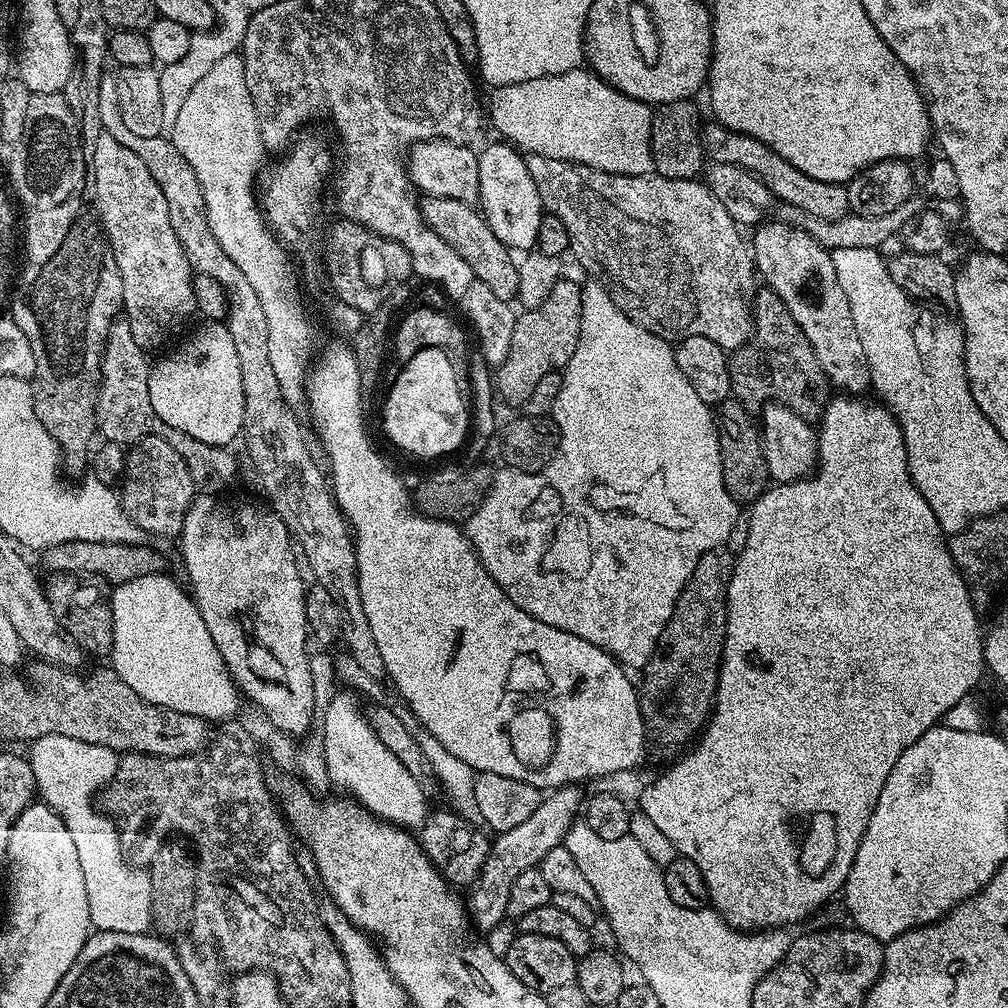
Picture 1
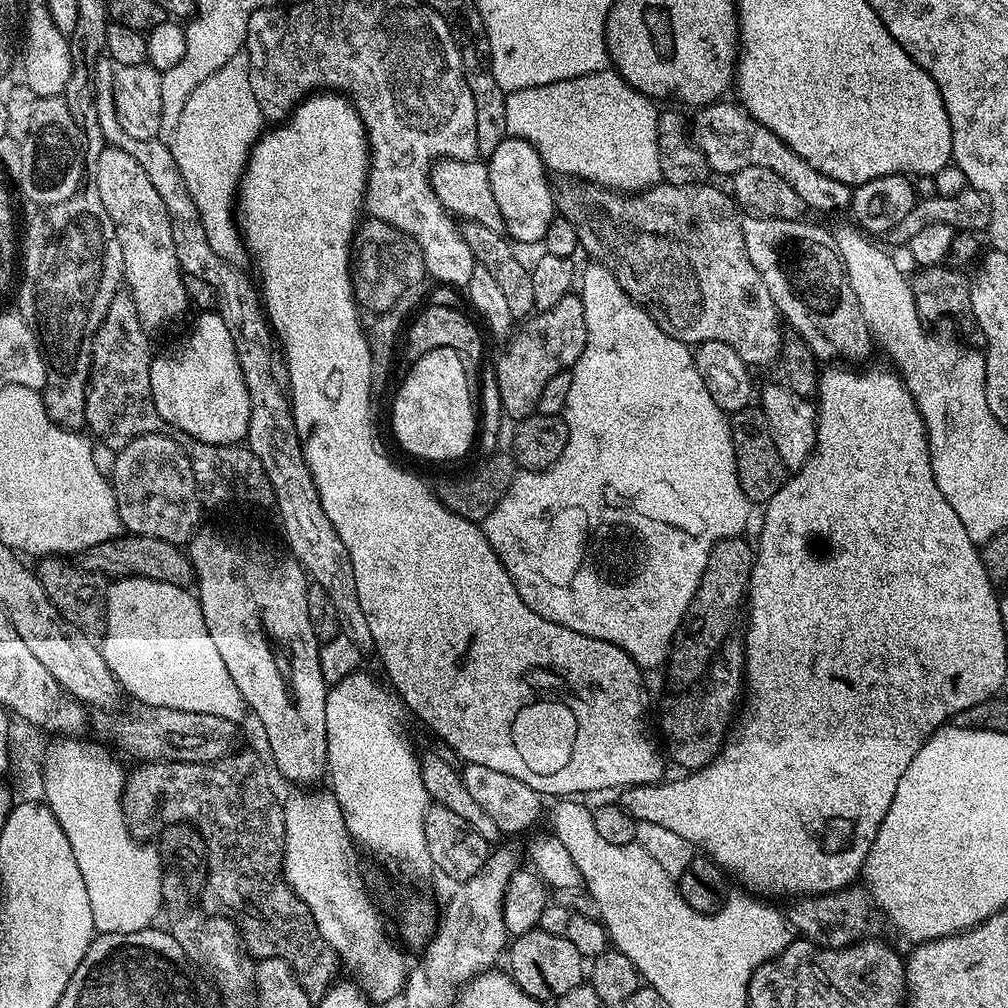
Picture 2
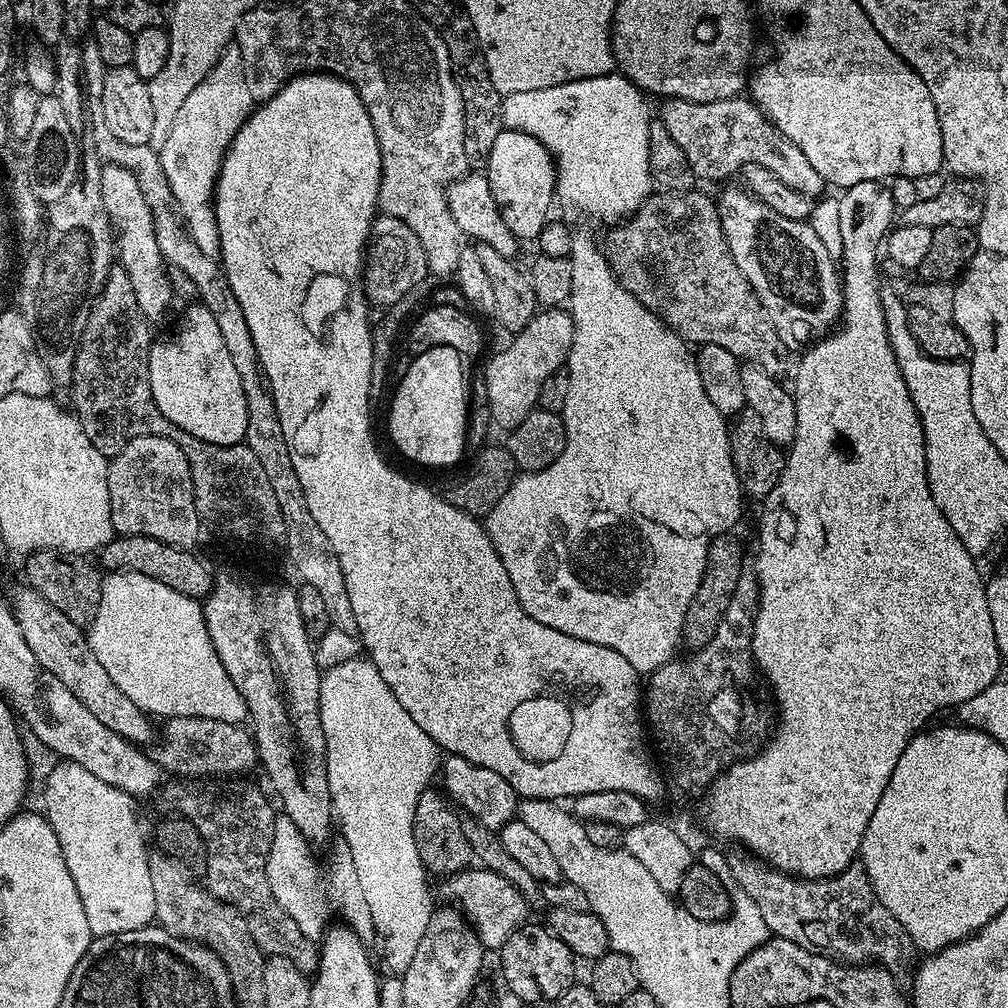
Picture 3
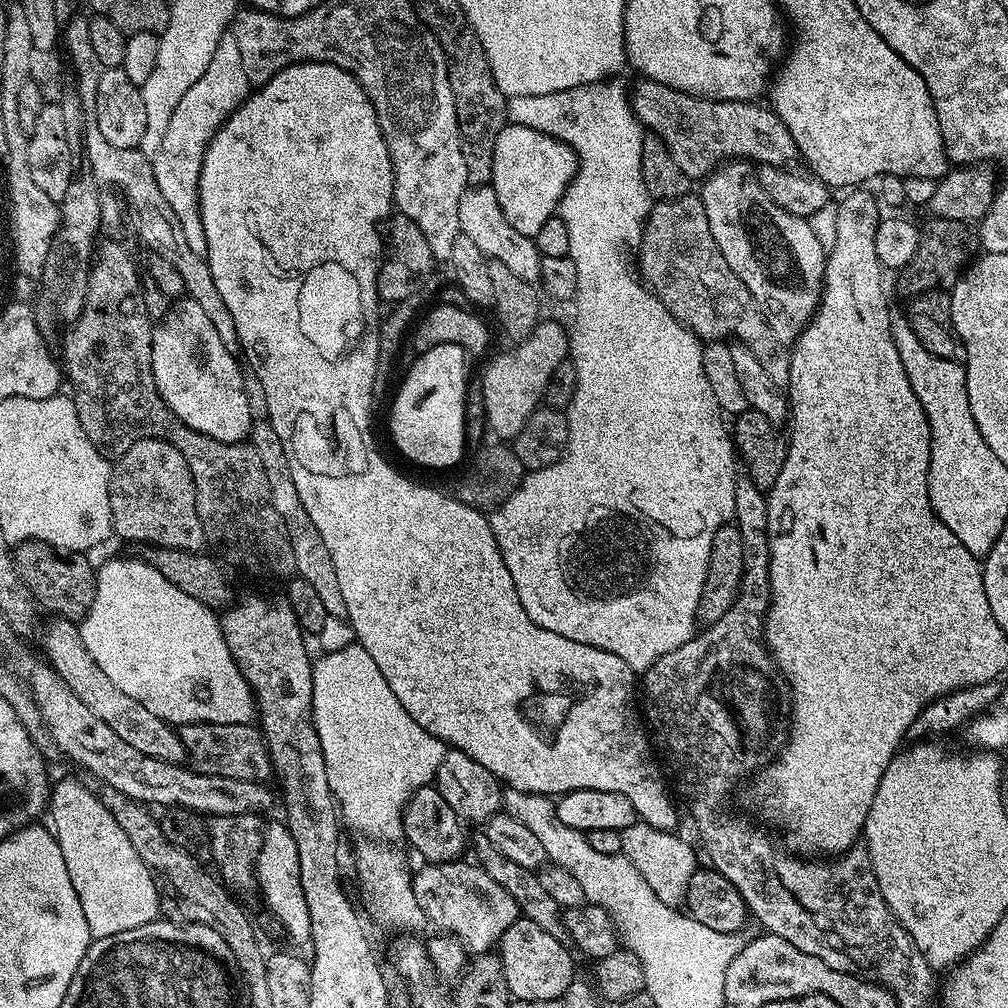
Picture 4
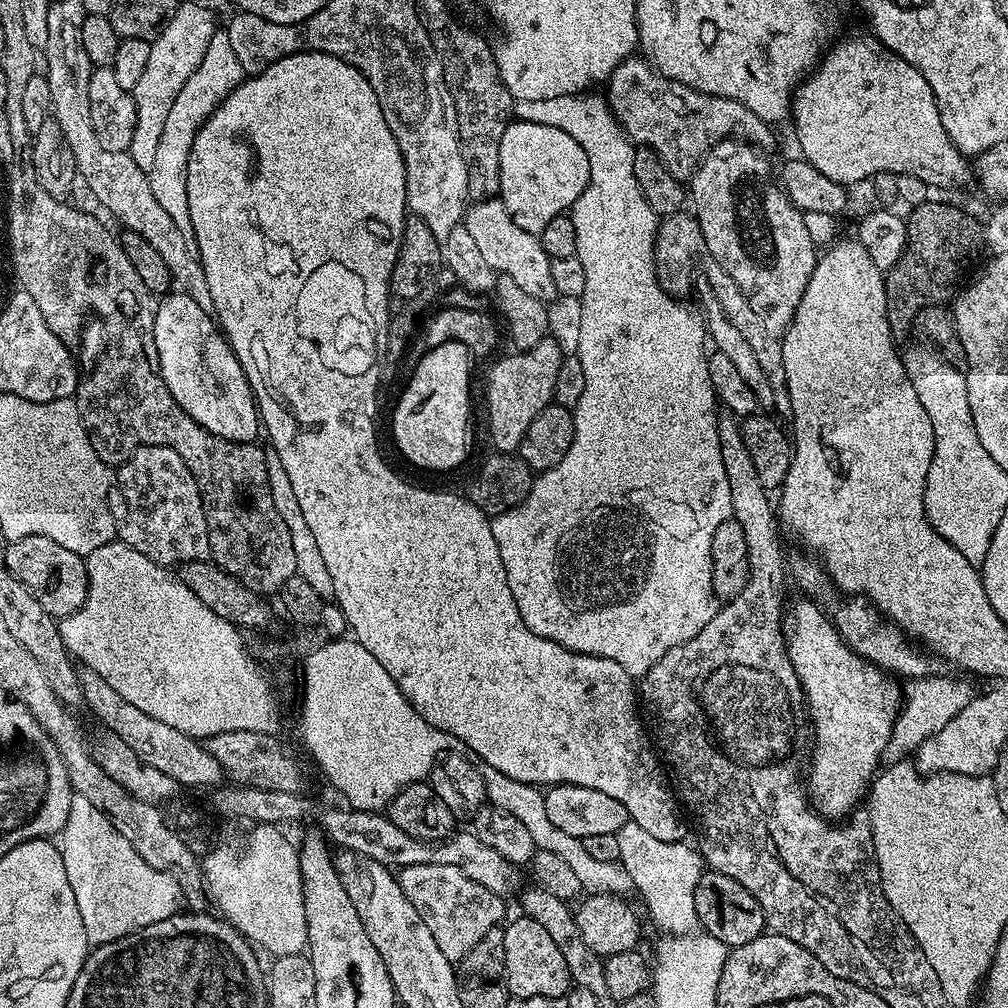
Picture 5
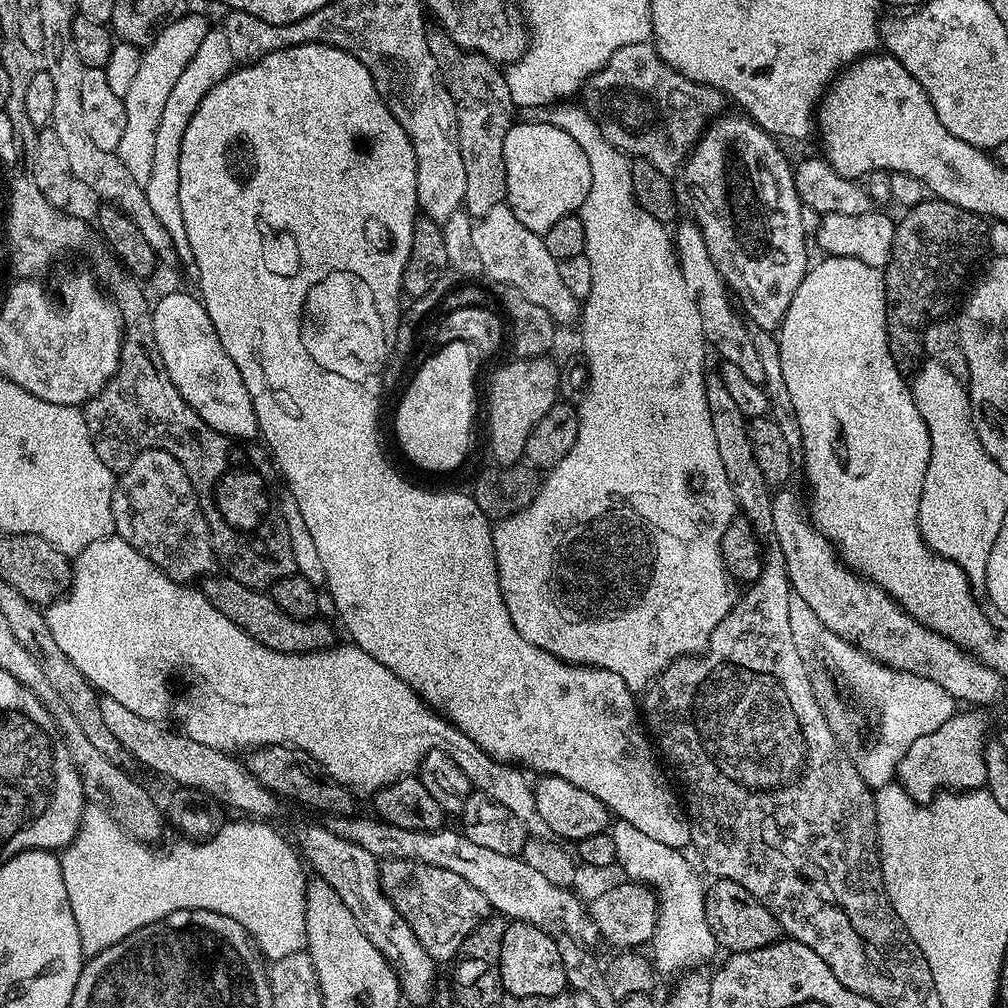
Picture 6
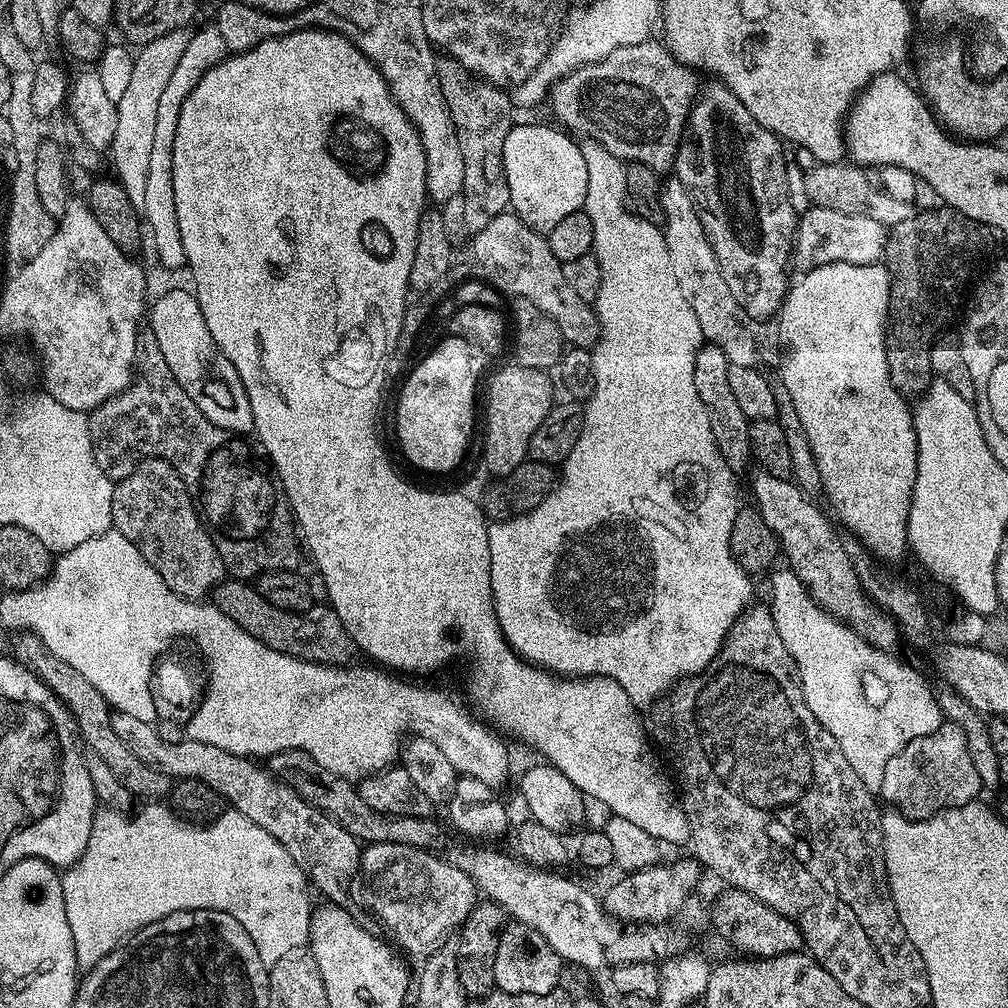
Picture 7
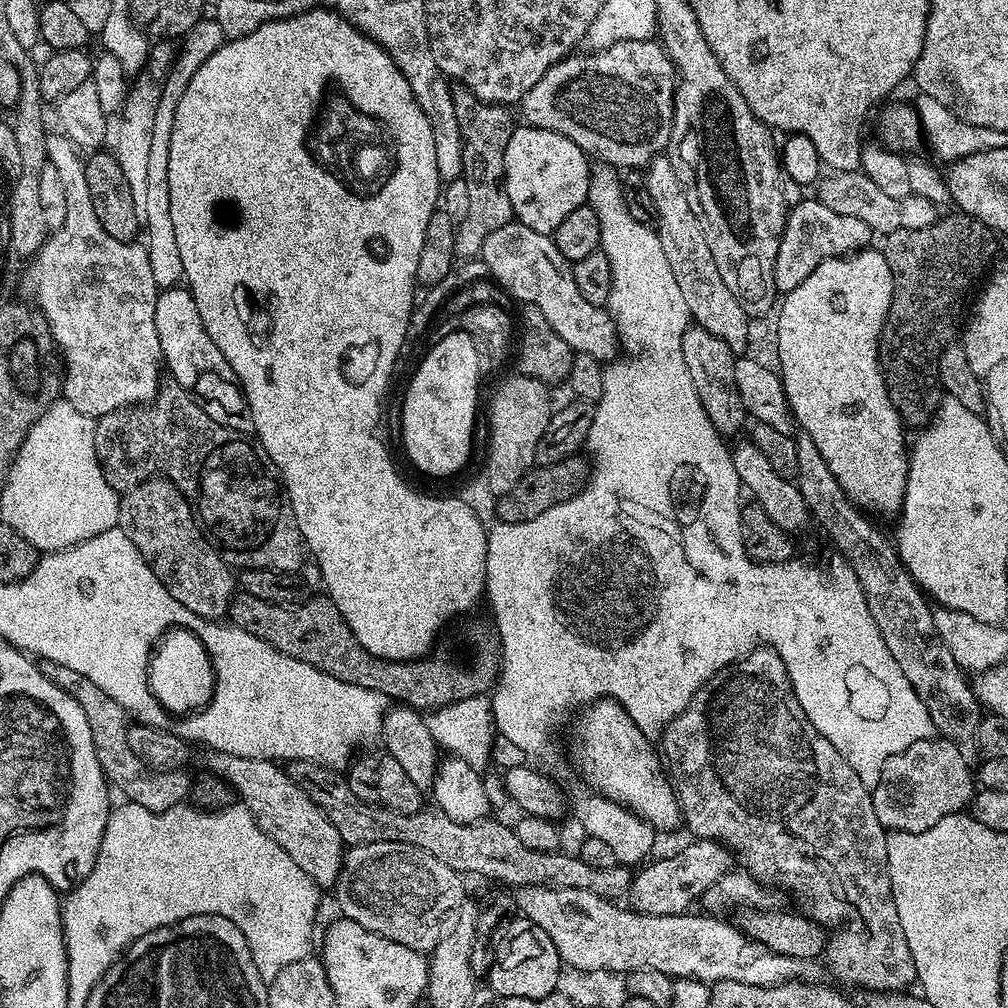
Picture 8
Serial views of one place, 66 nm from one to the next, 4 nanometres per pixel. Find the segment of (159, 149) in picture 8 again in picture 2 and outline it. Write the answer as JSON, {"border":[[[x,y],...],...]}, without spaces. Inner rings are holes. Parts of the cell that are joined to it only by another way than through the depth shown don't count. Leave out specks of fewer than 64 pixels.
{"border":[[[243,51],[234,54],[234,58],[230,58],[230,62],[226,62],[226,66],[222,66],[222,70],[214,70],[214,74],[210,74],[210,78],[206,78],[206,82],[202,82],[202,86],[198,86],[198,90],[194,90],[194,94],[190,94],[190,98],[186,98],[186,106],[182,106],[182,114],[178,114],[178,126],[174,126],[170,137],[170,147],[172,149],[172,157],[176,163],[178,174],[182,178],[182,182],[186,186],[186,190],[190,194],[190,198],[194,202],[194,206],[200,215],[202,222],[202,230],[206,232],[206,242],[210,246],[210,250],[214,250],[214,254],[218,254],[223,260],[228,261],[229,264],[236,266],[241,262],[240,259],[245,259],[246,245],[241,237],[237,221],[234,219],[234,197],[238,192],[238,185],[240,182],[240,174],[244,170],[245,164],[248,162],[248,154],[252,150],[252,145],[260,138],[262,134],[262,117],[260,115],[260,107],[258,102],[254,102],[254,90],[250,90],[250,66],[248,65],[248,58]]]}

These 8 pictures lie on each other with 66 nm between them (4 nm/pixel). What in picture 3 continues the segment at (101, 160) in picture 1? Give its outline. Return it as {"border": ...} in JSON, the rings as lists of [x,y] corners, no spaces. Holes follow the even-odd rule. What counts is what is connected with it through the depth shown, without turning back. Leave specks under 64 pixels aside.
{"border":[[[104,164],[100,170],[102,186],[102,206],[112,223],[114,248],[118,253],[119,265],[134,285],[134,294],[138,297],[138,308],[150,322],[156,319],[174,304],[172,287],[168,281],[168,268],[154,234],[152,211],[138,186],[136,176],[117,164]]]}

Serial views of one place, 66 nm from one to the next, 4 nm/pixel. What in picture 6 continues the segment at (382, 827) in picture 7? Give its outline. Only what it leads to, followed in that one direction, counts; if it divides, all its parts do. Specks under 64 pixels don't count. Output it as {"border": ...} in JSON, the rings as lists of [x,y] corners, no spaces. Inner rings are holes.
{"border":[[[271,744],[253,748],[247,756],[246,763],[250,774],[254,774],[254,778],[258,778],[258,782],[276,793],[277,797],[285,801],[297,800],[308,808],[317,808],[323,814],[348,814],[353,811],[353,793],[337,782],[329,772],[324,771],[324,767],[306,750],[292,744]]]}

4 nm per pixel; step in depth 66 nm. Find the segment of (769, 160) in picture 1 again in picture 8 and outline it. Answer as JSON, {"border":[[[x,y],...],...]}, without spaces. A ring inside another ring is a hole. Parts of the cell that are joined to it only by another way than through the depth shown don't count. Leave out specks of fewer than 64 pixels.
{"border":[[[637,38],[626,42],[618,42],[609,48],[589,51],[587,53],[589,56],[576,56],[577,54],[565,56],[550,70],[546,70],[546,74],[542,74],[542,78],[538,78],[536,85],[524,95],[522,109],[524,108],[524,116],[528,119],[525,121],[533,128],[550,130],[570,138],[570,142],[577,144],[589,157],[605,164],[610,164],[617,170],[640,170],[651,164],[654,157],[661,155],[669,147],[672,111],[676,108],[676,85],[678,83],[678,73],[672,59],[668,57],[668,53],[664,51],[663,47],[655,39],[652,40]]]}

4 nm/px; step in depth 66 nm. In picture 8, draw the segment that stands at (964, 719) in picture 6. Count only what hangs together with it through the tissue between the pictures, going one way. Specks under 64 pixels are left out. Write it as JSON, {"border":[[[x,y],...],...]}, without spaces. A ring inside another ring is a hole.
{"border":[[[929,738],[906,746],[884,761],[878,786],[871,789],[874,814],[885,830],[893,832],[925,832],[942,818],[963,813],[974,795],[973,769],[962,758],[952,740]]]}

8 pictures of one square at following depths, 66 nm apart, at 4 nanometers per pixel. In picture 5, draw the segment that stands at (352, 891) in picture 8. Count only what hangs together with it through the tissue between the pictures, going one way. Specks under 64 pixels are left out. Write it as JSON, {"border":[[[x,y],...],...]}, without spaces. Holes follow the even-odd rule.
{"border":[[[410,865],[401,867],[398,872],[398,881],[406,898],[421,915],[427,929],[430,930],[437,942],[438,950],[453,962],[459,962],[476,946],[486,930],[497,927],[505,919],[505,897],[498,893],[492,893],[485,886],[480,885],[474,879],[467,877],[462,868],[454,865]]]}

